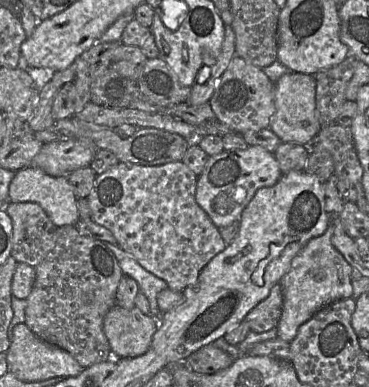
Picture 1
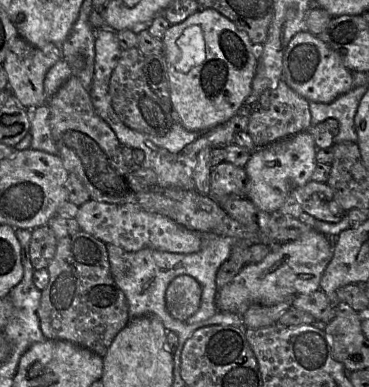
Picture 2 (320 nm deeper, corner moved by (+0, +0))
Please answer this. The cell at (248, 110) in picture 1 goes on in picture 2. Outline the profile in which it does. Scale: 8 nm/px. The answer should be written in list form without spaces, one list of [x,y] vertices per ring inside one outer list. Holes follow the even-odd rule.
[[[282,79],[275,89],[264,91],[260,97],[258,108],[250,114],[246,132],[253,139],[256,148],[263,148],[308,131],[311,126],[309,101],[292,90]]]

